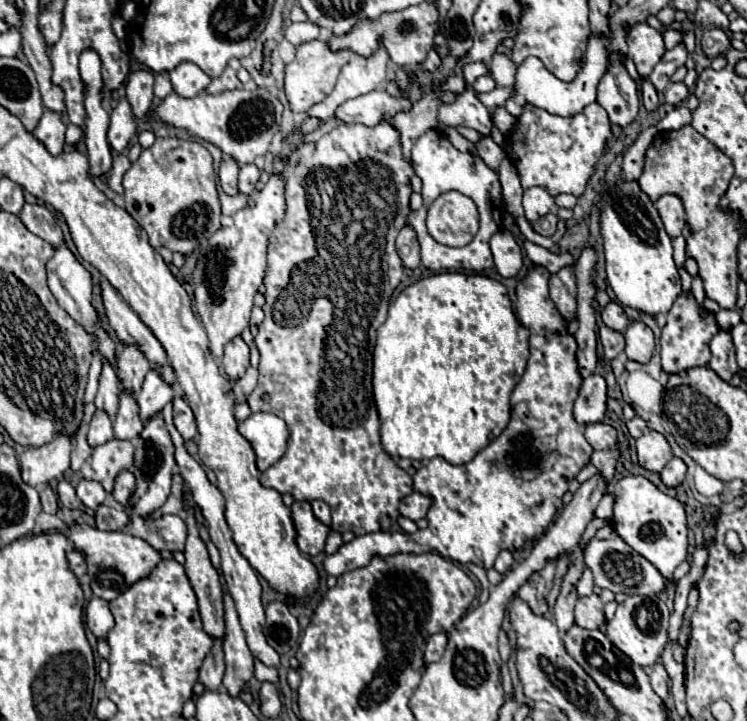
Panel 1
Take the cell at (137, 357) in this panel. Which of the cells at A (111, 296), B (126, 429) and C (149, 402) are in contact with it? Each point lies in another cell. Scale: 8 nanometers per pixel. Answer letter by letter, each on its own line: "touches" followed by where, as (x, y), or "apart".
A: touches (141, 349)
B: touches (128, 388)
C: touches (144, 377)

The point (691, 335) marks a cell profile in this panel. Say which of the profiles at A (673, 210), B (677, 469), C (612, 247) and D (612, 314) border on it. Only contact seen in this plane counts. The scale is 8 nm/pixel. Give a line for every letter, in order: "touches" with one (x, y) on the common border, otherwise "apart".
A: apart
B: apart
C: touches (673, 302)
D: apart

